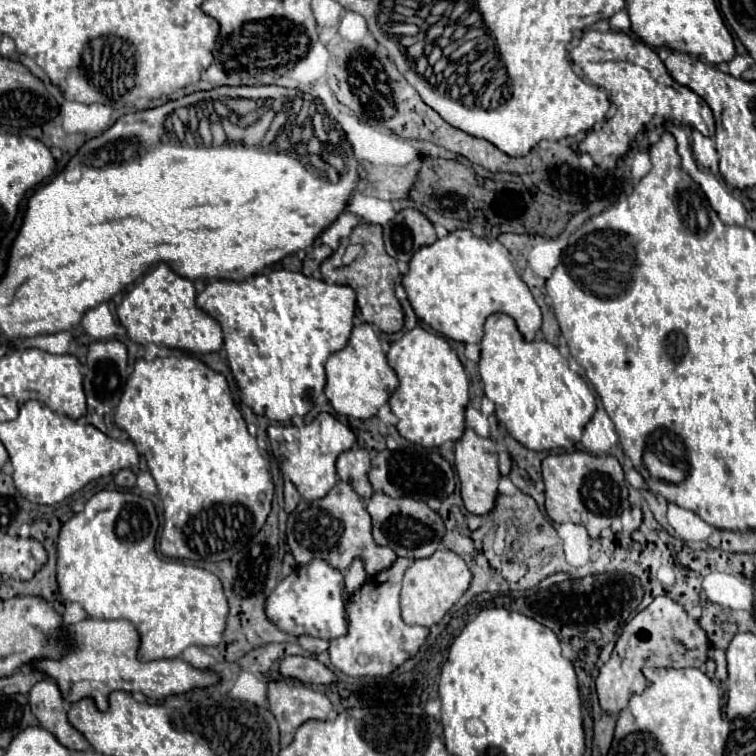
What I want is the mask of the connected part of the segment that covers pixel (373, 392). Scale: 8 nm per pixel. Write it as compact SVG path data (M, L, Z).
M360 323L352 329L344 349L332 353L326 361L326 397L334 411L344 417L370 419L388 401L388 395L398 387L398 377L386 361L380 339L370 323Z

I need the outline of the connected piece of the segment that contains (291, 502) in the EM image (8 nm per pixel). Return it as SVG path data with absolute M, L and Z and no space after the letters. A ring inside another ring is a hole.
M286 481L286 483L284 483L283 493L284 511L286 511L286 513L292 513L300 502L300 493L296 491L296 487L294 487L290 481Z

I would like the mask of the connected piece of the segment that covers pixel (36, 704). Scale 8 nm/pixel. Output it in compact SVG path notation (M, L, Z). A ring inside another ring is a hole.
M52 679L38 681L30 693L29 705L32 713L38 717L40 727L50 731L64 747L84 751L90 747L90 743L78 733L66 719L66 707L60 695L58 685Z

